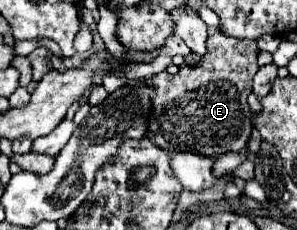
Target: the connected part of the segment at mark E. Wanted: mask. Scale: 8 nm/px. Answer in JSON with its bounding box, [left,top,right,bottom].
[146,32,260,158]

